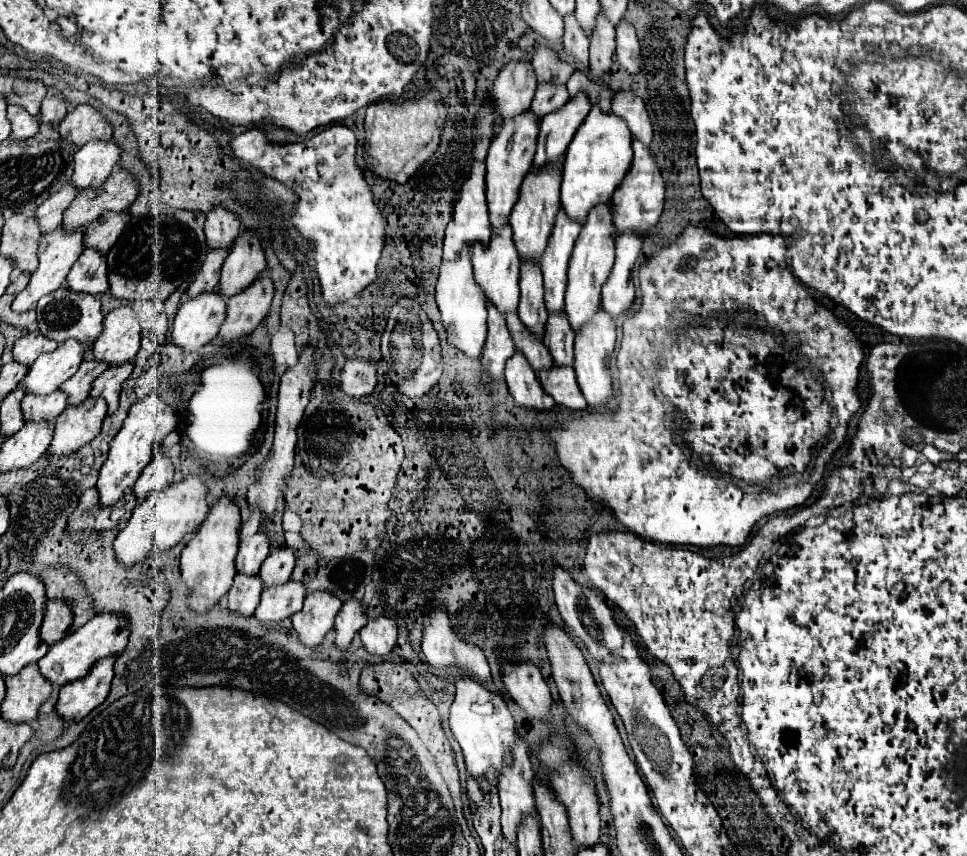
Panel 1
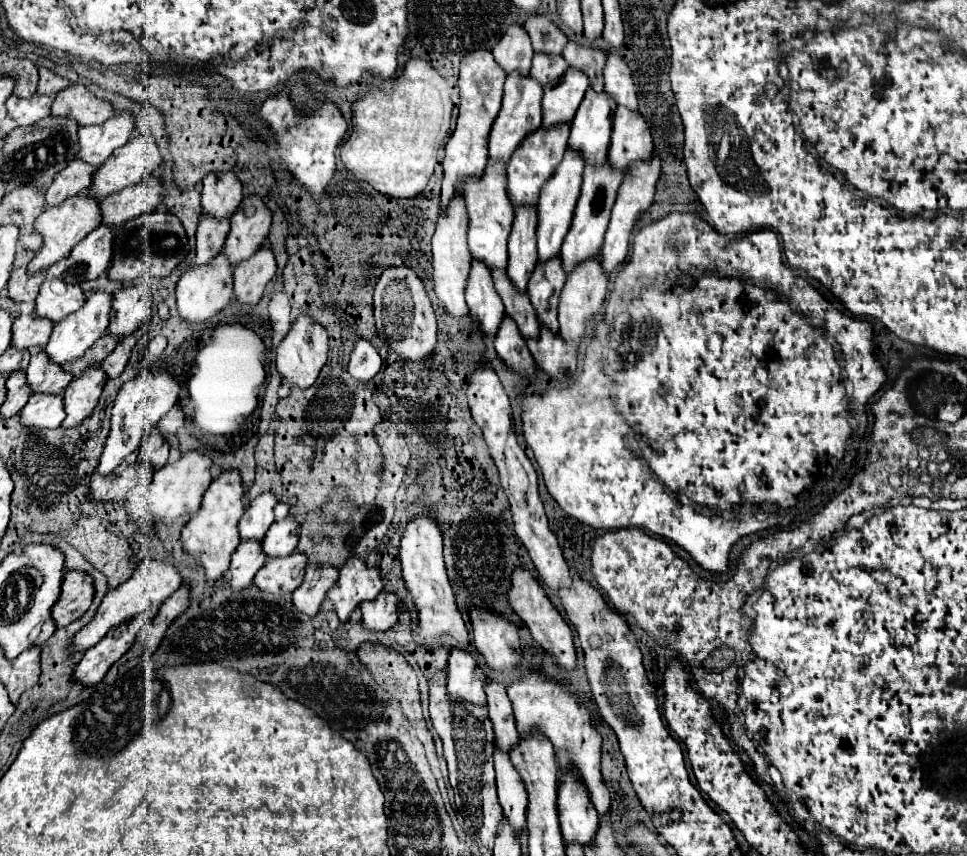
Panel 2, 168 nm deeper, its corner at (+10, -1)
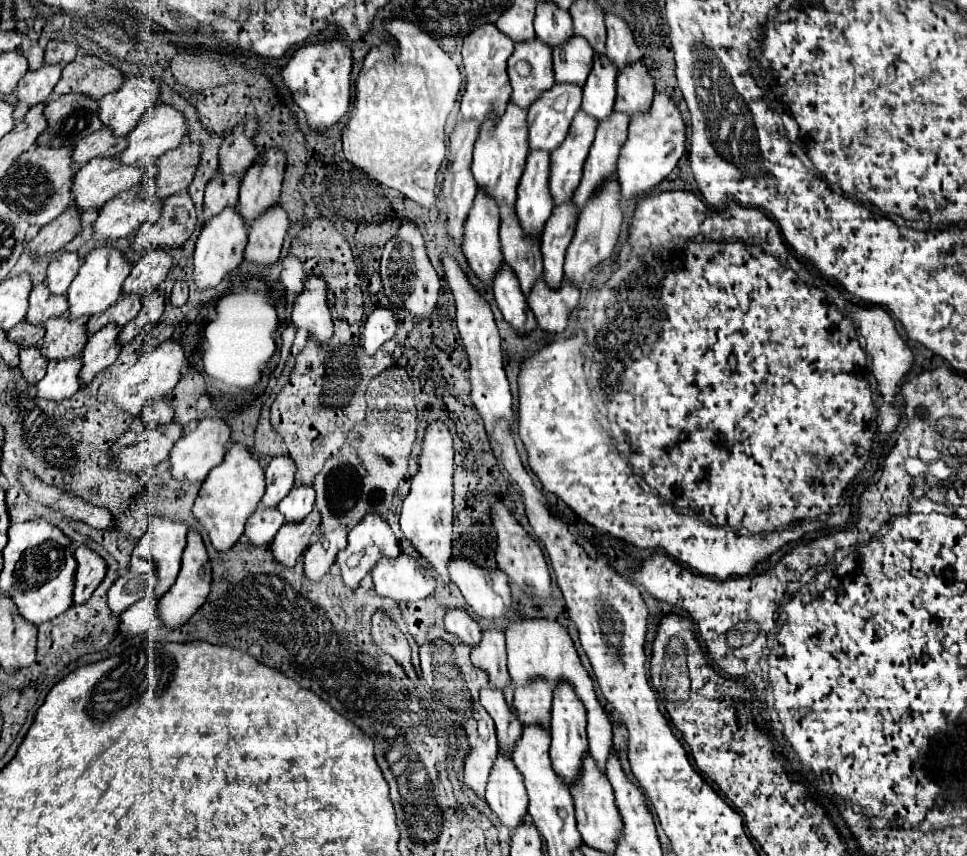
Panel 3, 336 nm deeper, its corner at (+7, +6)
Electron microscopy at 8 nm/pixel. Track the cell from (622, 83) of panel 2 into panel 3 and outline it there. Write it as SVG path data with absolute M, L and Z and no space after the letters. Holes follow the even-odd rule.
M605 12L605 26L607 26L607 56L615 62L617 68L627 66L641 58L639 46L631 34L627 22L613 12Z

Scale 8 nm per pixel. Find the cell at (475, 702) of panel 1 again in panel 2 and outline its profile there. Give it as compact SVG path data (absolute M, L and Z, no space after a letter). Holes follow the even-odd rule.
M460 649L450 651L446 691L452 705L460 703L462 697L462 703L486 707L486 675L472 655Z

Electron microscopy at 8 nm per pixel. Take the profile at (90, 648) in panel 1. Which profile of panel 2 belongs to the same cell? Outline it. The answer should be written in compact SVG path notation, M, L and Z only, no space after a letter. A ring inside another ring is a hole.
M152 559L142 561L142 563L138 565L138 569L134 571L134 575L132 575L130 581L126 581L124 585L120 585L120 587L116 587L114 591L108 591L108 593L104 595L104 599L102 599L102 603L100 603L100 607L98 607L94 619L92 619L88 625L84 625L84 627L72 637L68 649L70 649L72 653L84 653L84 651L88 651L88 649L94 647L96 643L100 643L100 641L104 639L104 635L106 635L112 627L116 627L116 625L120 625L120 623L124 623L124 621L130 621L132 617L140 615L140 601L142 601L142 611L148 611L150 617L154 617L156 611L160 611L162 601L168 599L168 597L172 597L172 593L180 587L180 583L182 583L182 579L180 579L180 575L176 573L174 565L162 563L162 561L152 561Z

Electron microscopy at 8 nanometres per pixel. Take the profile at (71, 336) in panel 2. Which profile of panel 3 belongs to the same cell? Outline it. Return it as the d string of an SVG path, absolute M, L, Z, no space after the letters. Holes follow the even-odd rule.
M111 244L93 248L91 252L85 254L83 264L79 268L79 274L75 276L75 282L71 282L71 288L67 290L67 300L69 300L69 318L79 318L79 316L95 316L103 310L107 310L121 294L121 286L125 278L131 272L129 260L123 256L121 250L113 248Z

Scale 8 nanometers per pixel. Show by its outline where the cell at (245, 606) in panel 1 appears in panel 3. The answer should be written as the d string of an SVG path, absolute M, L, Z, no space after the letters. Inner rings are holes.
M255 510L245 524L245 540L255 546L271 544L277 530L283 526L283 514L279 510Z

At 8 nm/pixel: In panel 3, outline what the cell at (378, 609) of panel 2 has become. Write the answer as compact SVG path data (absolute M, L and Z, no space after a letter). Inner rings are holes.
M409 554L397 558L381 558L373 568L373 584L377 594L401 600L421 600L433 594L433 574Z

